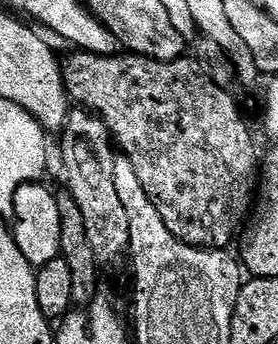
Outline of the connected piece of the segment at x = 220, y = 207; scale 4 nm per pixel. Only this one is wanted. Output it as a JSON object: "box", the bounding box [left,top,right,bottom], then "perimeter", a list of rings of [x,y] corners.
{"box":[61,50,260,250],"perimeter":[[[86,50],[70,52],[61,59],[62,79],[66,93],[70,95],[71,103],[85,108],[98,115],[104,120],[104,124],[110,130],[111,139],[119,151],[129,160],[132,168],[136,168],[136,180],[144,184],[144,192],[148,200],[160,212],[160,220],[184,244],[198,246],[202,250],[226,250],[229,242],[234,237],[239,237],[238,229],[243,229],[244,223],[251,217],[252,207],[256,202],[256,191],[260,185],[260,154],[254,147],[254,138],[250,135],[250,130],[246,127],[246,122],[242,119],[242,114],[238,111],[238,106],[234,103],[234,98],[229,89],[218,87],[212,80],[209,70],[202,62],[193,57],[181,56],[172,59],[170,62],[161,62],[158,59],[146,58],[144,55],[131,52],[119,52],[113,56],[104,54],[90,54]]]}

